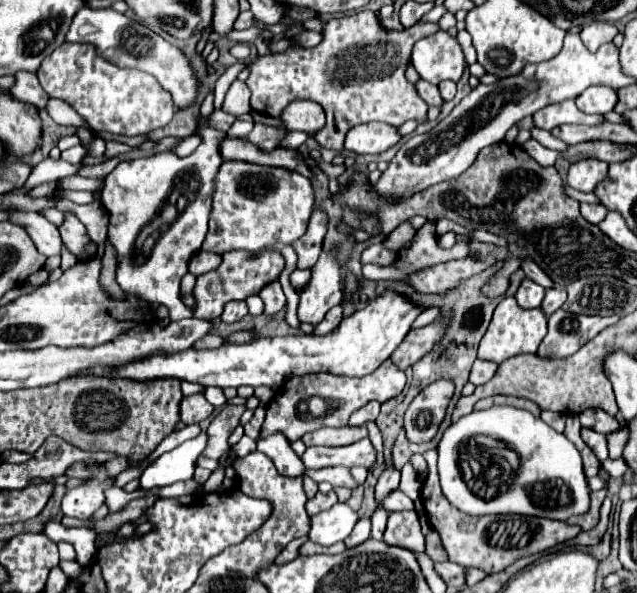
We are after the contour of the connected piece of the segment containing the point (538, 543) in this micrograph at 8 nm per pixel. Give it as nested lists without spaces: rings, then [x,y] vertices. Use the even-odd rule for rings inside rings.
[[[429,449],[423,453],[429,475],[421,489],[421,499],[429,517],[429,523],[439,531],[443,547],[449,553],[449,561],[461,563],[465,567],[477,567],[485,573],[499,573],[511,563],[515,563],[521,557],[529,557],[533,553],[547,551],[559,543],[565,543],[573,539],[579,533],[579,527],[571,527],[567,523],[549,521],[549,519],[537,519],[537,517],[521,517],[521,515],[483,515],[473,517],[459,509],[455,509],[443,495],[439,487],[439,475],[437,475],[437,449]]]

